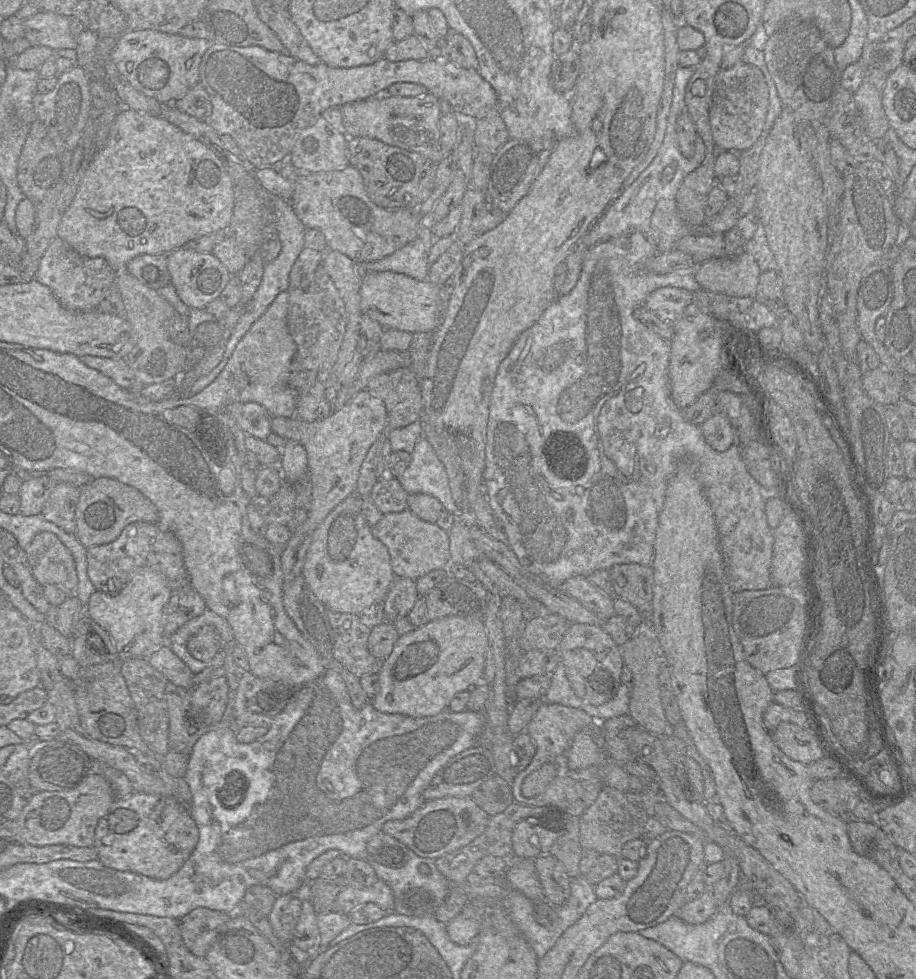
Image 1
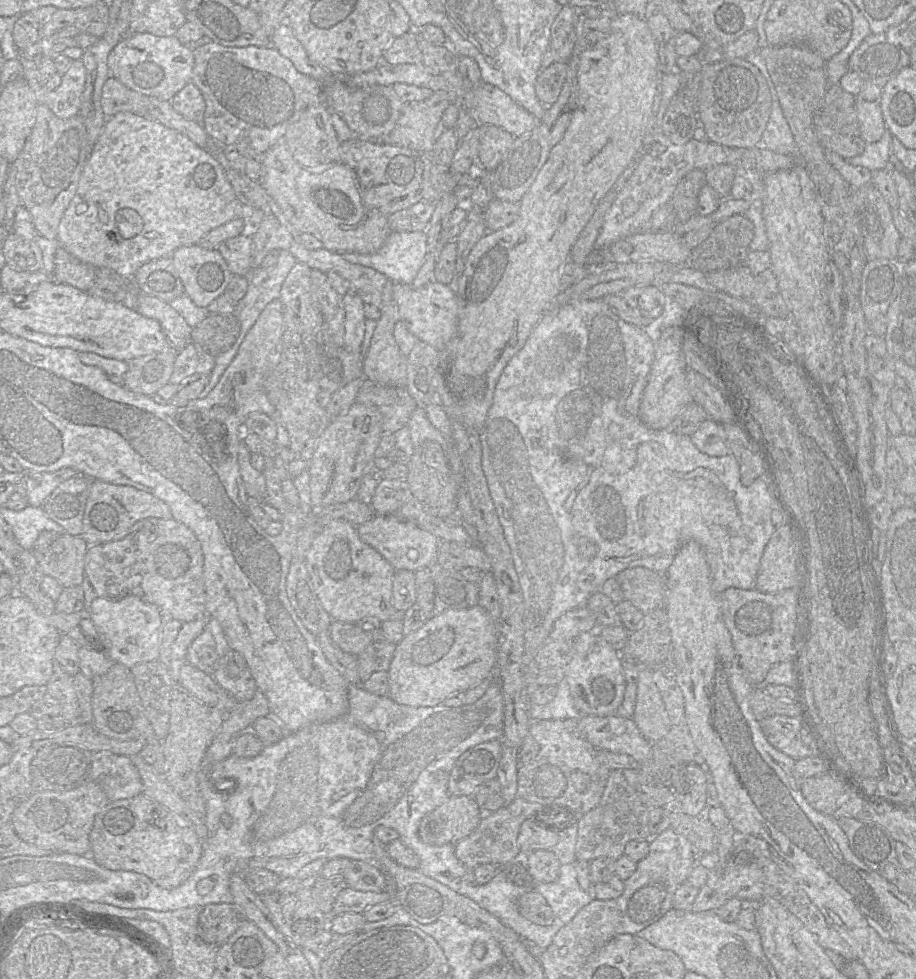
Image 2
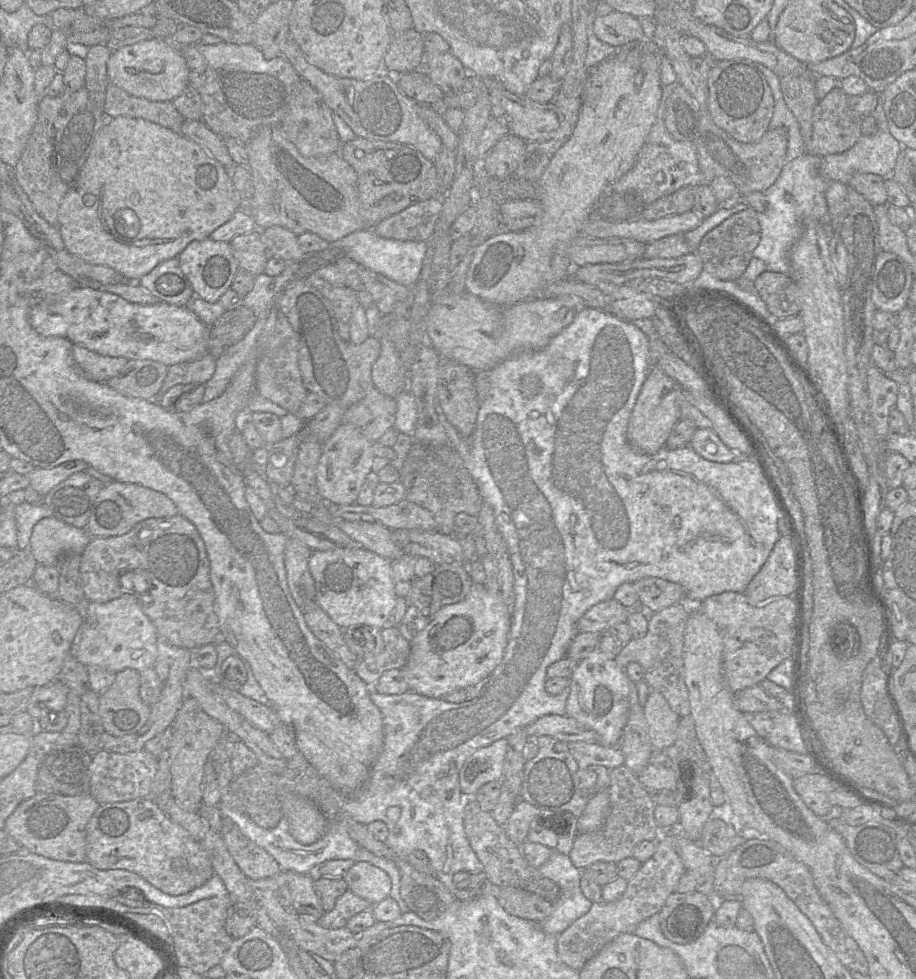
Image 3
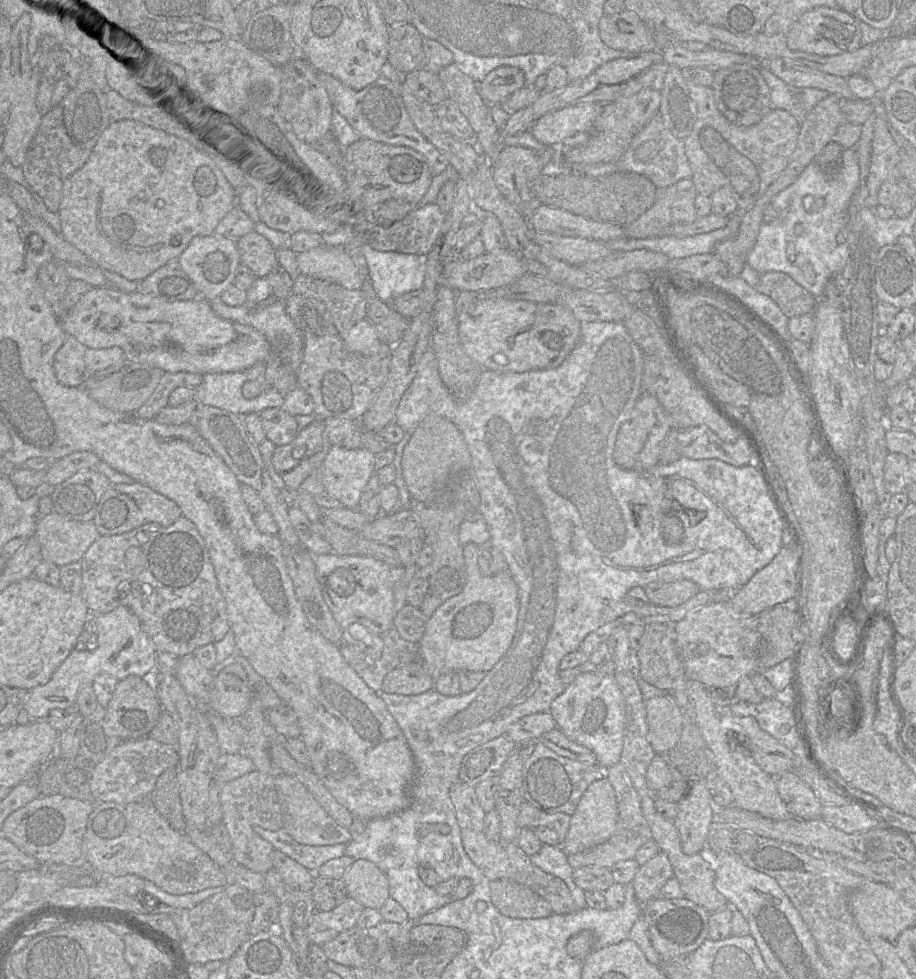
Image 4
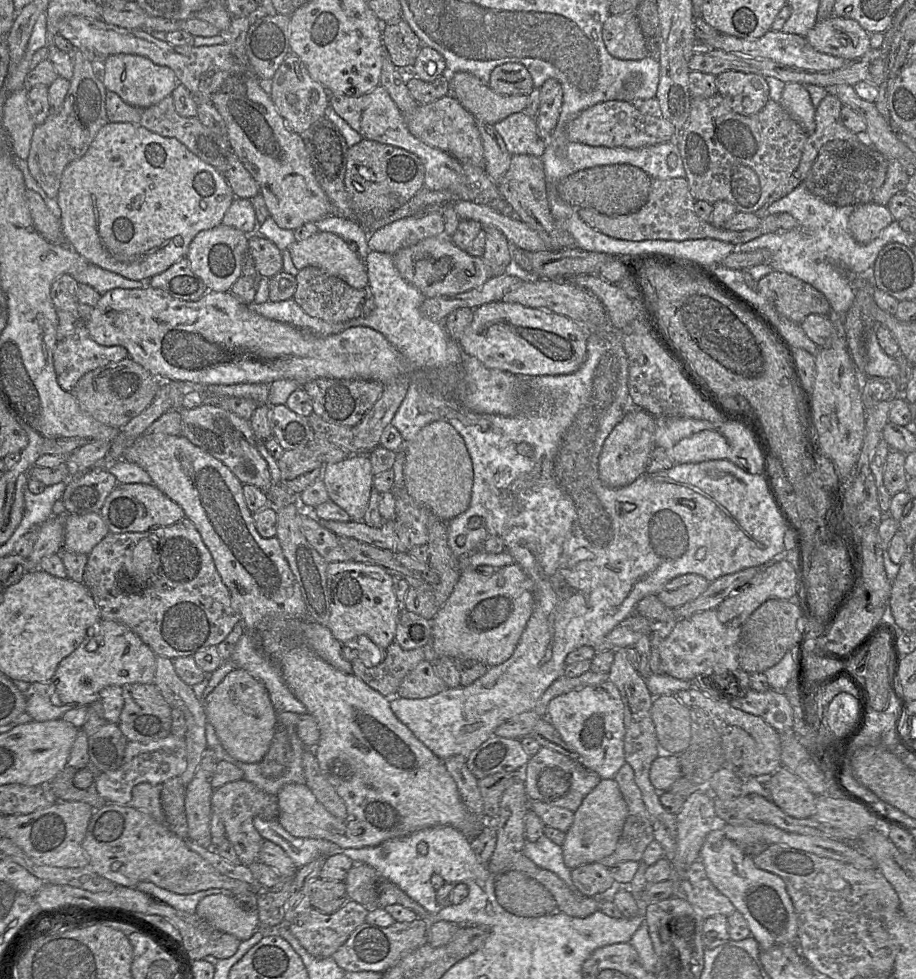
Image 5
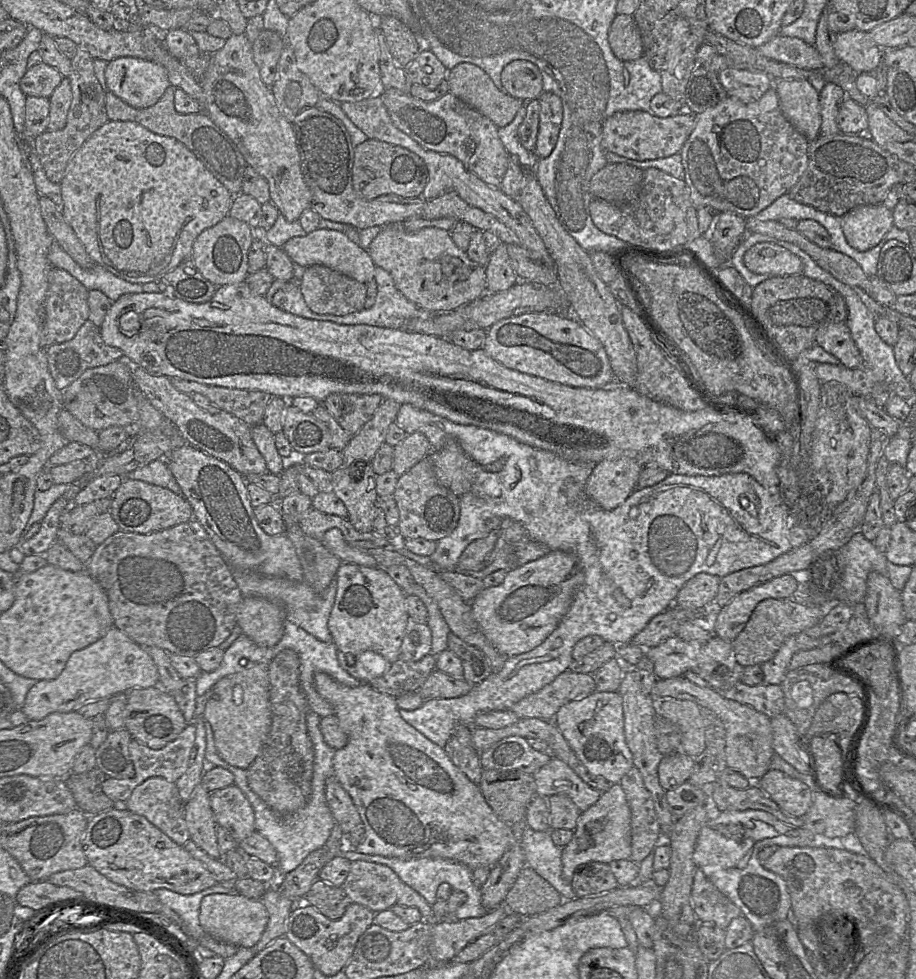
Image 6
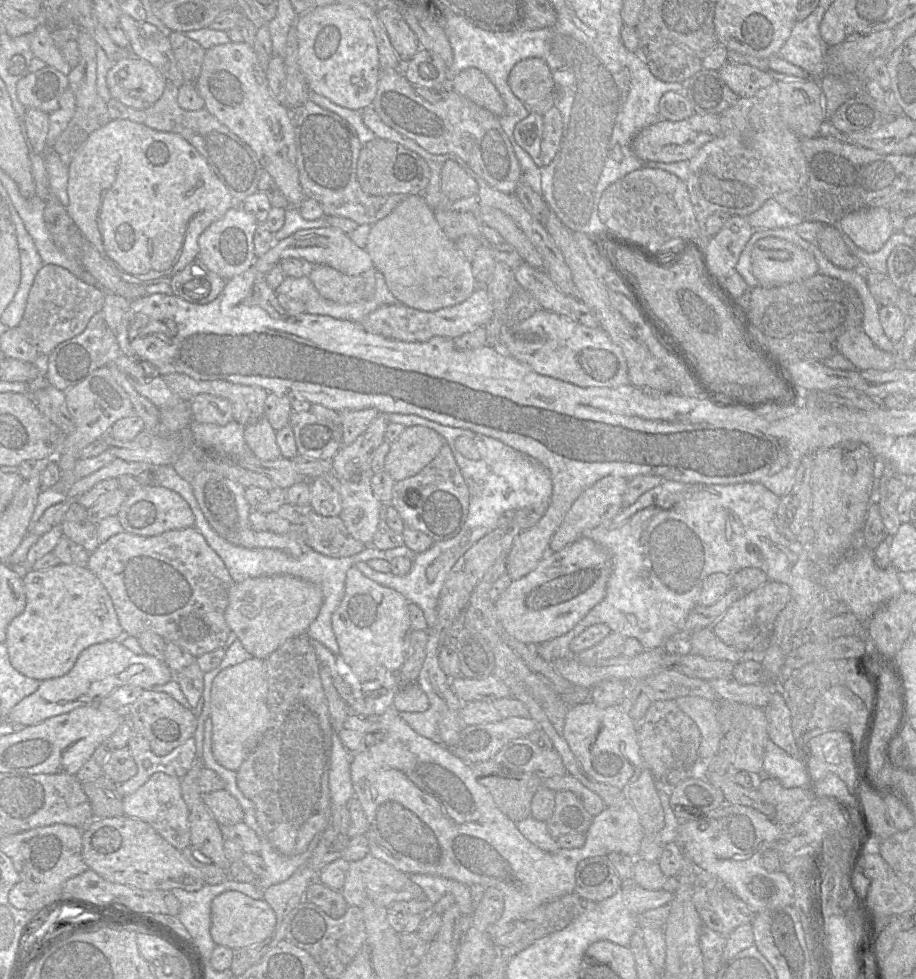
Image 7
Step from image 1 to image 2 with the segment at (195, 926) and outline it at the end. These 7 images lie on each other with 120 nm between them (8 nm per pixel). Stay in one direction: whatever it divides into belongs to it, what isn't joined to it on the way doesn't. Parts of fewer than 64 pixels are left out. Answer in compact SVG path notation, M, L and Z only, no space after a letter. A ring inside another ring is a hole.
M209 904L201 909L198 935L207 944L223 945L247 920L237 906L232 904Z

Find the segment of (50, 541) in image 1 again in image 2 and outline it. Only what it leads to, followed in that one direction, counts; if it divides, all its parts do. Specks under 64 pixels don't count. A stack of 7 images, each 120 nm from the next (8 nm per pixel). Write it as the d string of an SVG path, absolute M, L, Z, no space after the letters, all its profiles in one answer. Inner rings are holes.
M60 534L45 550L31 549L40 575L49 575L65 587L79 586L84 578L84 558L87 542L79 535Z

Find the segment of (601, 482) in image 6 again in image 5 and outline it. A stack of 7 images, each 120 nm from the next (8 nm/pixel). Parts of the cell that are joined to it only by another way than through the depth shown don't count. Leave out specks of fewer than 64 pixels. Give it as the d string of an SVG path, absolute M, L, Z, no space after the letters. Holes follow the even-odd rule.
M629 407L621 421L606 439L598 462L600 481L609 488L621 488L630 485L646 473L647 462L655 448L657 419L648 412Z

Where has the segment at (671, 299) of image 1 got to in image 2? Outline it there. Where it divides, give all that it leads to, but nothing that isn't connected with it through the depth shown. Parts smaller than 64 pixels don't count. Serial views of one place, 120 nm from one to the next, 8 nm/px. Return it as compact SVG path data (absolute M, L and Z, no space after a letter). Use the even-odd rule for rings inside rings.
M651 284L629 288L622 292L622 296L632 308L652 320L662 315L667 303L667 297L661 289Z

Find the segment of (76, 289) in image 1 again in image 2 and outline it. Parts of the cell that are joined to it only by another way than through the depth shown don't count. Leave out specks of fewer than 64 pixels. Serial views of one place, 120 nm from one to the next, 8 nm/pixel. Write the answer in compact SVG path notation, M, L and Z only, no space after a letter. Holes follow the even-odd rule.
M59 246L54 256L52 277L55 282L68 284L81 291L89 292L97 269L99 268L81 262L62 246Z

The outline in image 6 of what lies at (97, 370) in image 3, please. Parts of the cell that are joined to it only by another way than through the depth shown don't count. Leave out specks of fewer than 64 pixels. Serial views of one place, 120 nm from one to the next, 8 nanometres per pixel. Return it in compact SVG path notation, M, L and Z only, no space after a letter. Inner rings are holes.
M87 320L71 340L49 346L46 349L46 357L57 389L64 392L87 369L123 360L124 353L117 347L107 345L101 337L100 328Z

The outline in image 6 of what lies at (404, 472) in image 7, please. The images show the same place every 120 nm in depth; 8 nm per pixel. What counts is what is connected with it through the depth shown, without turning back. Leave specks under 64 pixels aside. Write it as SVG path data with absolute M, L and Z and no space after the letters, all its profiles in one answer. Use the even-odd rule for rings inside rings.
M414 432L394 446L392 471L401 476L431 453L432 447L427 437Z

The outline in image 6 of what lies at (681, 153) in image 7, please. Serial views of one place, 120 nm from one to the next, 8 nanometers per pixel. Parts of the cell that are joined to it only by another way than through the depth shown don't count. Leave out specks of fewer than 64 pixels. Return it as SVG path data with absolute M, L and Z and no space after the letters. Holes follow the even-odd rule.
M642 110L617 112L603 122L601 145L606 152L610 151L633 160L665 158L681 151L694 127L695 115L689 111L666 118Z

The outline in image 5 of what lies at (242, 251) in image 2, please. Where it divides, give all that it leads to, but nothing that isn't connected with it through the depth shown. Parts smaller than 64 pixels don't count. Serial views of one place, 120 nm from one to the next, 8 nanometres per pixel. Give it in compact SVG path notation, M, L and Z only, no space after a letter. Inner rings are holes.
M258 233L248 234L248 253L252 256L257 275L271 278L283 270L281 251Z

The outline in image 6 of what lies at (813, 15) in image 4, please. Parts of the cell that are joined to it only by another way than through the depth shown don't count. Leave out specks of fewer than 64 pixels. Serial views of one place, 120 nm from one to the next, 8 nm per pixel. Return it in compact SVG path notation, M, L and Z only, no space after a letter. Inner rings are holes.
M850 30L836 34L833 48L841 63L848 64L857 74L873 73L882 62L883 49L876 45L869 32Z

